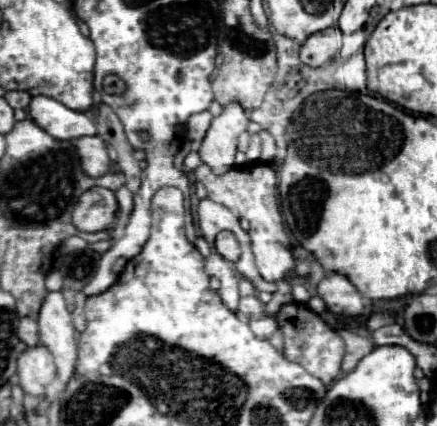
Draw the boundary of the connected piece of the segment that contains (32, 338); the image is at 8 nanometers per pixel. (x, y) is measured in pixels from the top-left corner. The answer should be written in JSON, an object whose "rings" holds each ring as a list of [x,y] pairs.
{"rings":[[[23,317],[19,327],[17,327],[17,337],[27,345],[27,347],[35,347],[39,343],[39,335],[37,335],[37,321]]]}

